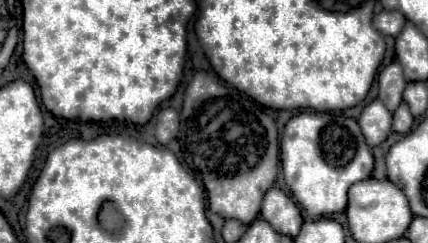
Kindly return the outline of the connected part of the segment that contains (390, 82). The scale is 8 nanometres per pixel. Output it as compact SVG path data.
M392 61L388 67L382 69L378 77L378 97L384 101L386 109L390 113L396 111L396 107L402 103L402 91L406 87L406 81L402 77L402 65L398 61Z

